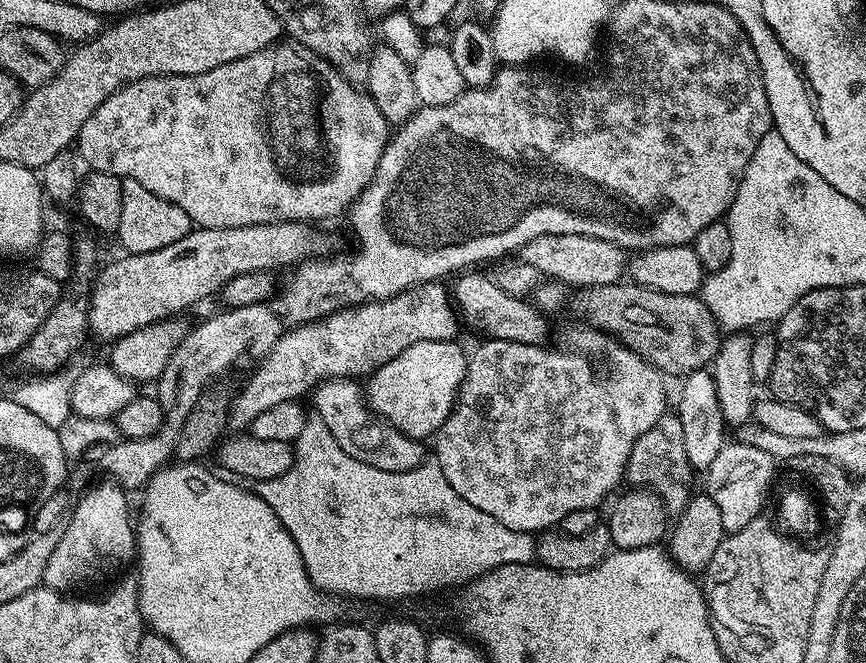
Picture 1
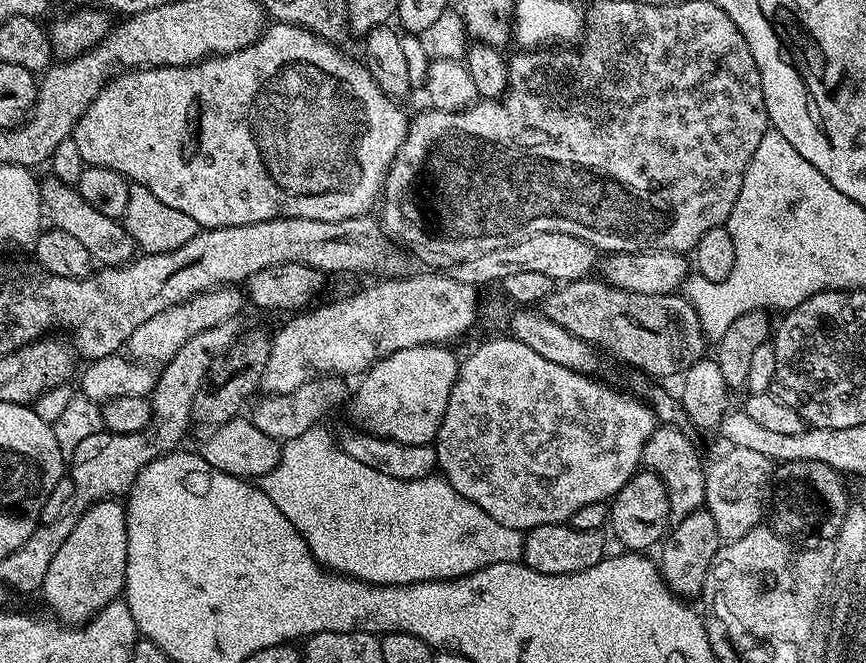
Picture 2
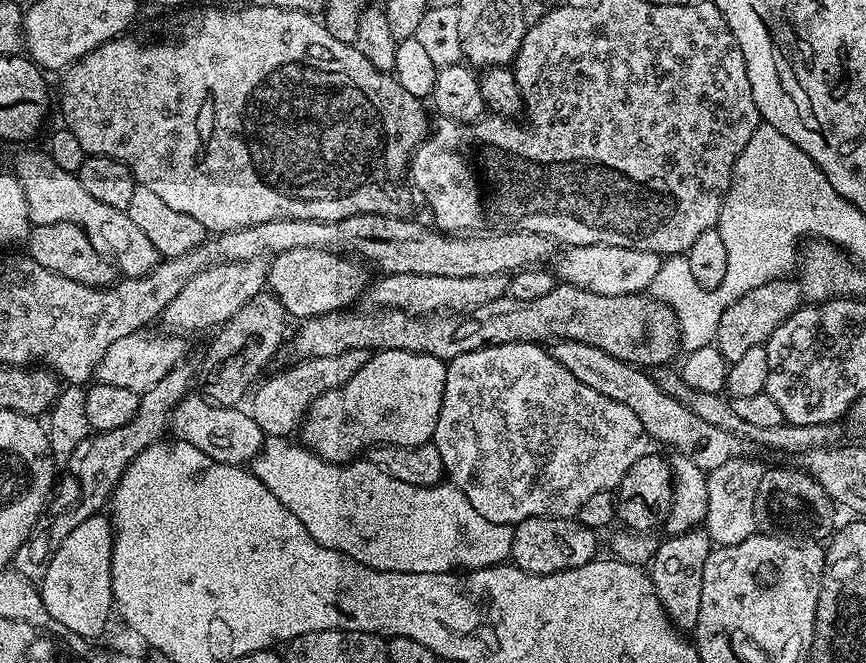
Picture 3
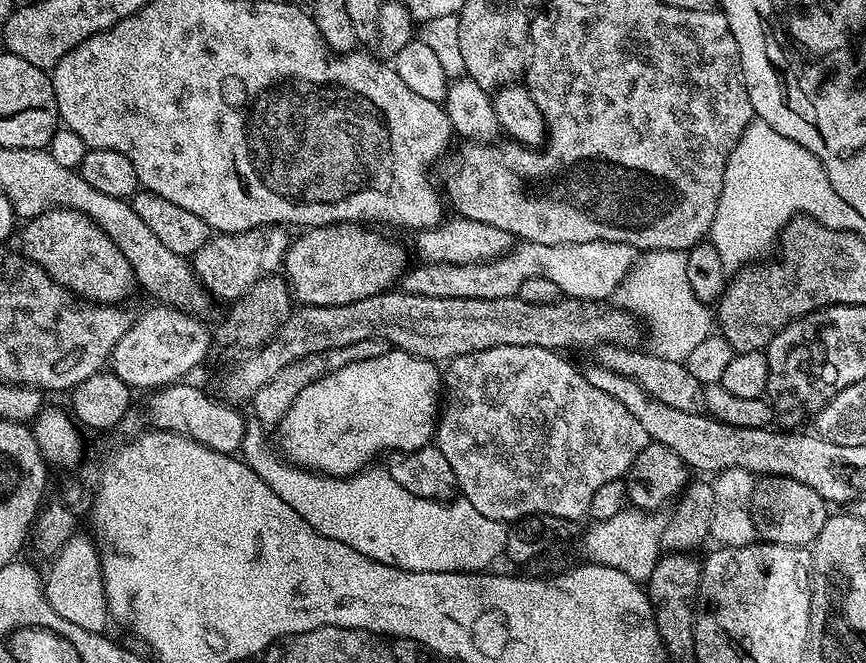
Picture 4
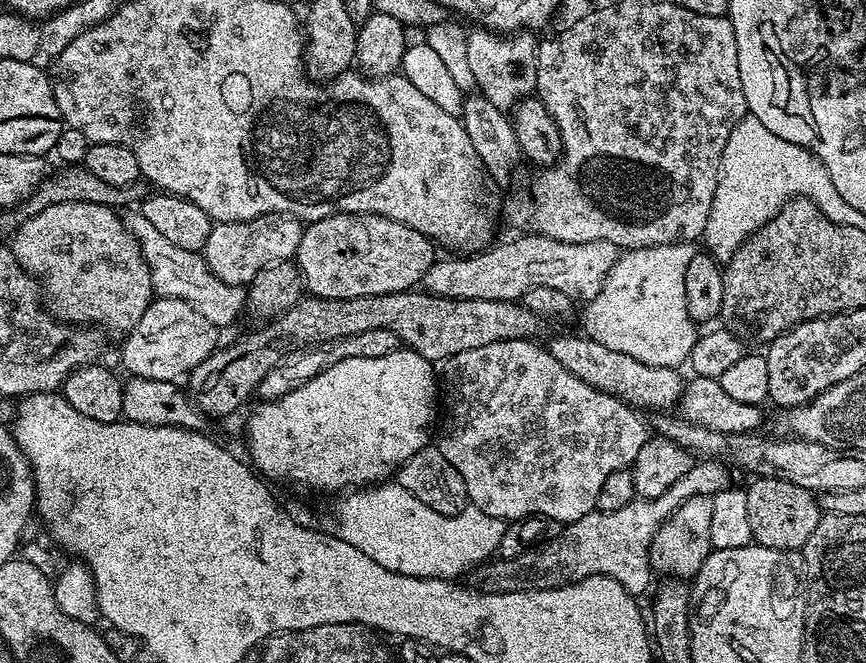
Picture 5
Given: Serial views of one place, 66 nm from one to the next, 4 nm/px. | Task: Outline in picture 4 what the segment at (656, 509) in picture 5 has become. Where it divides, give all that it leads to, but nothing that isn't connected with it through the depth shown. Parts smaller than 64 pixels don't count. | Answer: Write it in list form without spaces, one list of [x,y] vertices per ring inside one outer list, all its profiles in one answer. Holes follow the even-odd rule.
[[[627,507],[623,512],[614,514],[614,518],[589,523],[588,533],[584,536],[584,552],[589,561],[614,570],[630,574],[632,580],[647,582],[654,574],[654,566],[662,549],[660,539],[668,525],[669,513],[664,510],[641,512],[640,509]]]

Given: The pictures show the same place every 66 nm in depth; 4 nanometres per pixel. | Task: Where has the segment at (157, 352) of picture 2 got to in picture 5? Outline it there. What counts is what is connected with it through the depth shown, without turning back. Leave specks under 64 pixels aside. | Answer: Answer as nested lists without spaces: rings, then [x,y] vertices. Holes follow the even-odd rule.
[[[281,212],[242,222],[216,222],[210,230],[210,238],[206,238],[202,255],[210,270],[222,282],[247,286],[254,278],[254,274],[258,274],[258,270],[274,262],[292,260],[304,230],[305,225],[297,217],[287,216]]]

